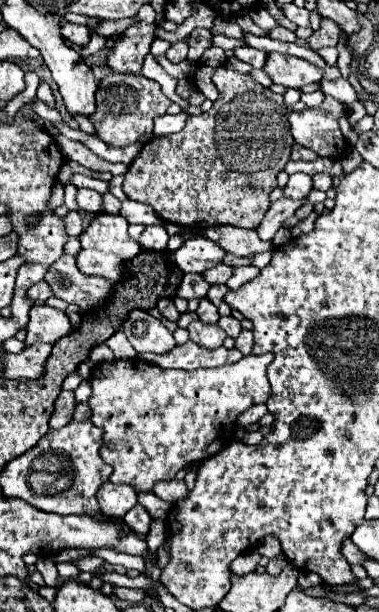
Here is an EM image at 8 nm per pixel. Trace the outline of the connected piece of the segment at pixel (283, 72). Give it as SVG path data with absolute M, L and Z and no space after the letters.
M270 53L264 71L272 77L274 83L292 89L300 89L308 83L318 83L324 77L324 71L310 61L282 53Z

